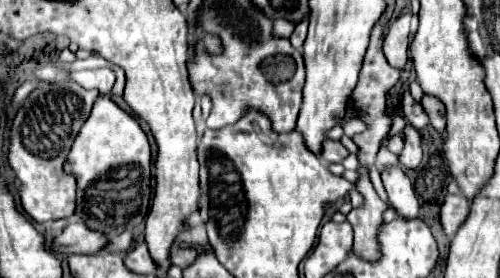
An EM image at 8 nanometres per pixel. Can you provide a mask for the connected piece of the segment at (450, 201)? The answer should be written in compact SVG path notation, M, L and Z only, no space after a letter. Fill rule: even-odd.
M448 195L440 207L440 221L446 235L452 239L470 213L470 199L464 195Z

